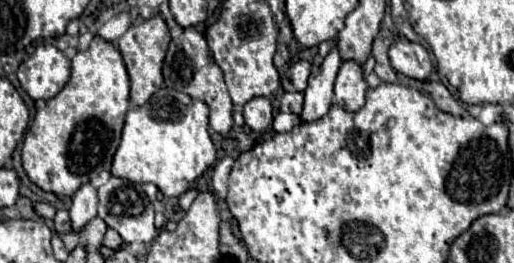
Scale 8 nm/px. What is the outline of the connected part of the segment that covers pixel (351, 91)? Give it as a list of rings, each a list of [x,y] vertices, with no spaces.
[[[342,62],[334,84],[336,104],[348,112],[356,112],[364,106],[366,90],[368,84],[362,76],[362,68],[356,62]]]

